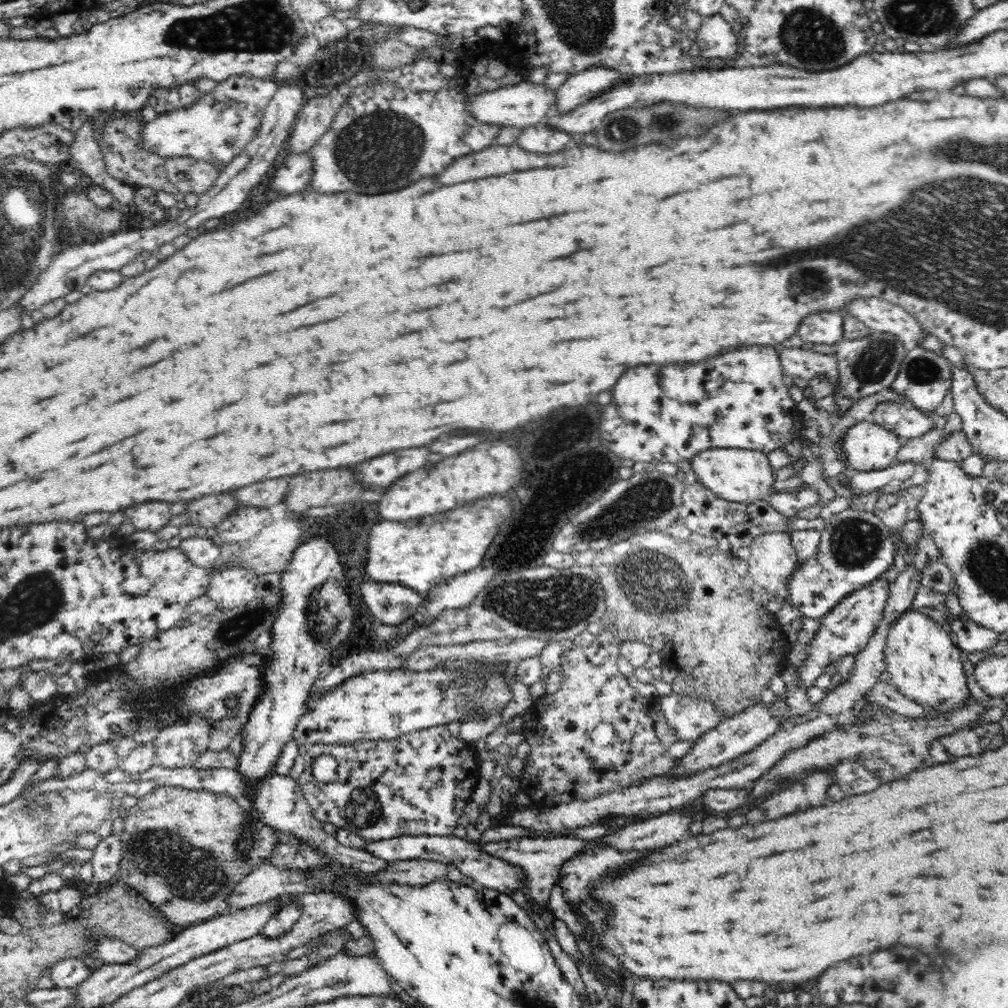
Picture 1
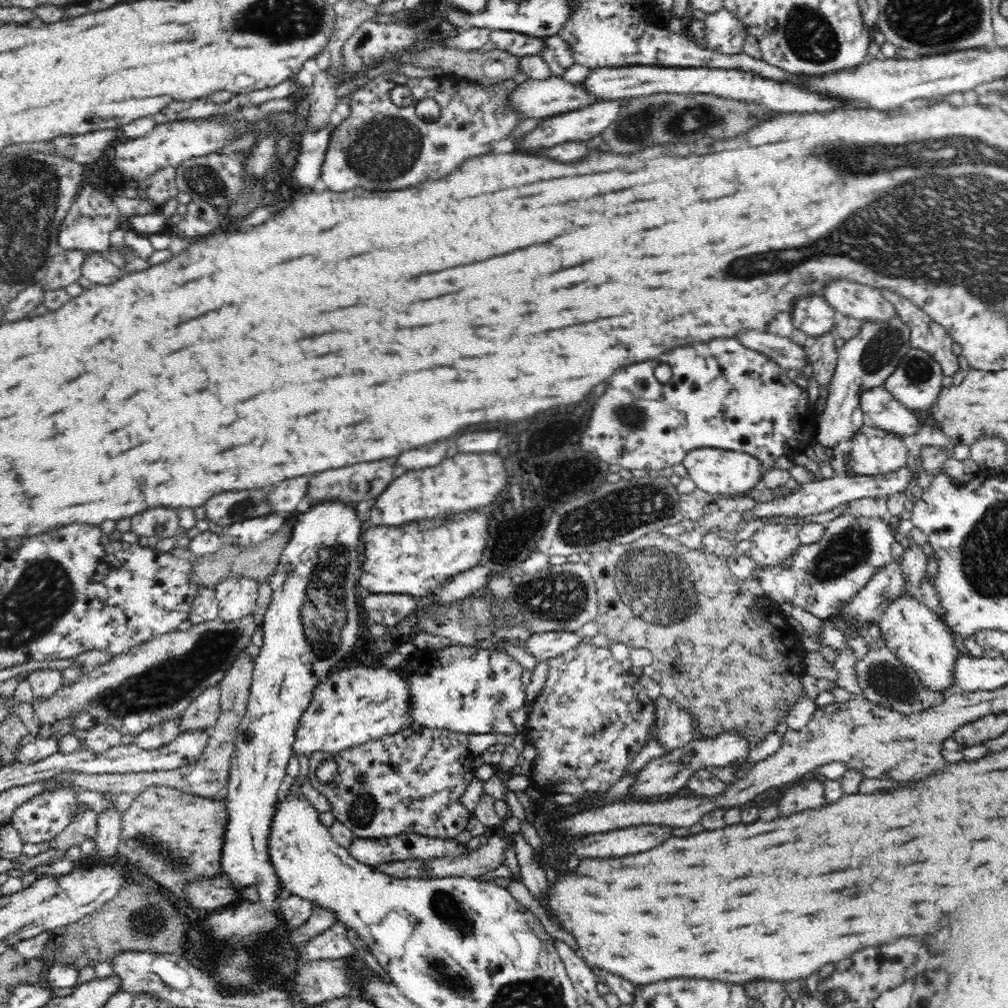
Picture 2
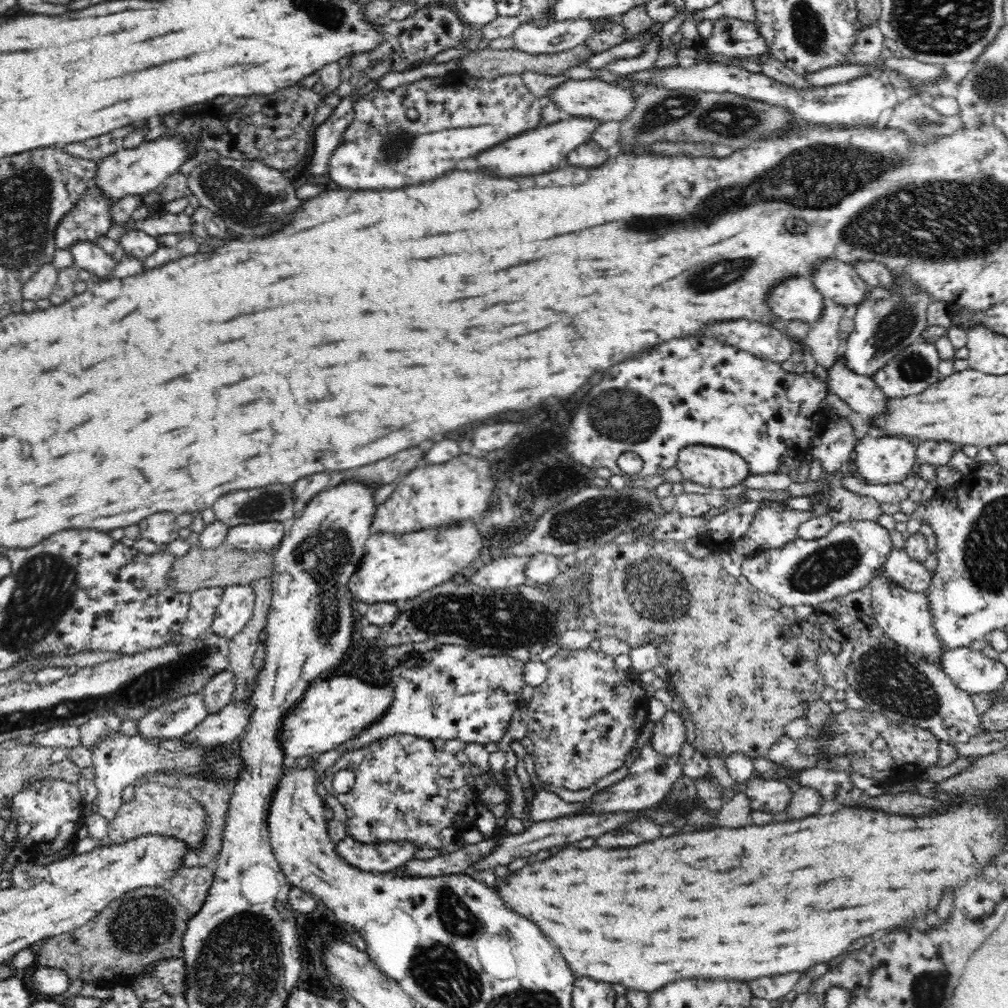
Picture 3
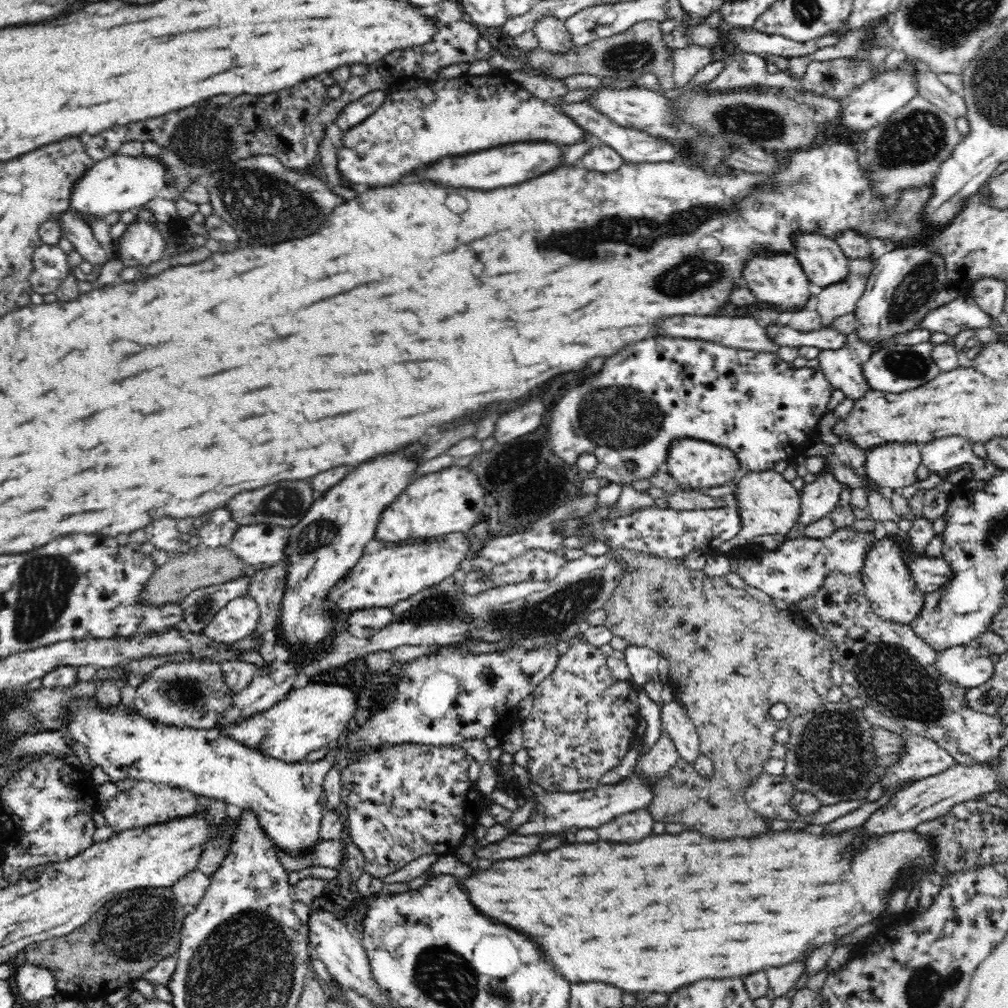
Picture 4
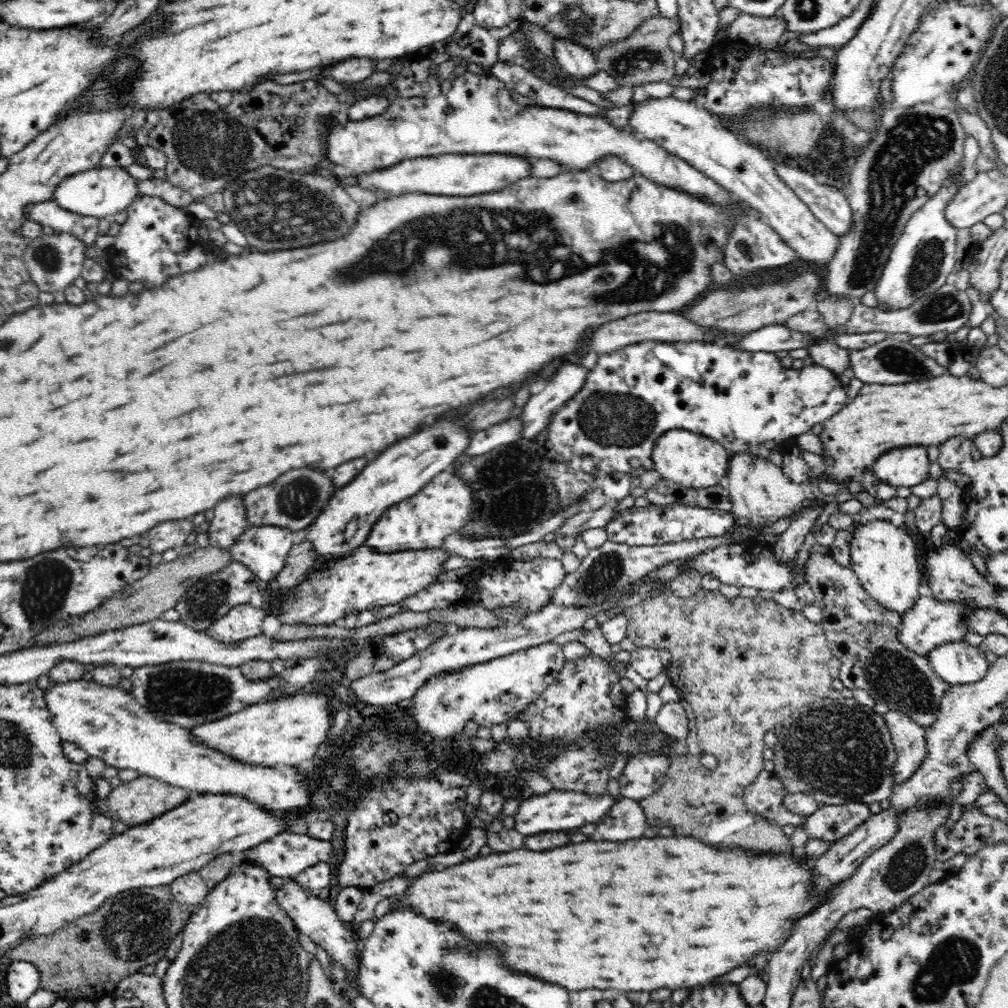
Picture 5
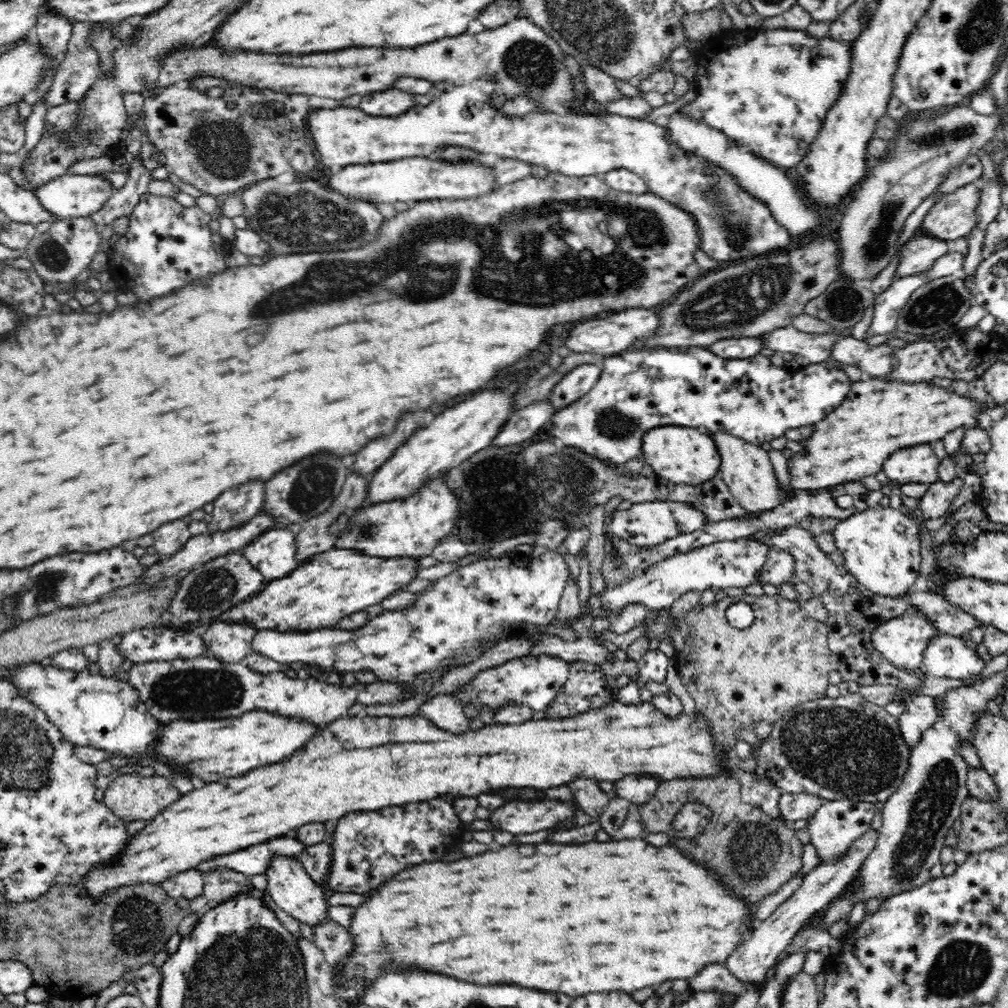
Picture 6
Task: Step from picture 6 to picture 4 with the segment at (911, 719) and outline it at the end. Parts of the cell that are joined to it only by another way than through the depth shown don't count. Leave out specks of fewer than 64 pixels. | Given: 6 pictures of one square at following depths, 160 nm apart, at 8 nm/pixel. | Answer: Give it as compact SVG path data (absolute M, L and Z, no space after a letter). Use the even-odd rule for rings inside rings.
M864 705L860 707L860 710L862 711L867 723L881 726L892 732L897 732L905 738L905 753L895 765L887 768L886 774L883 776L882 780L880 780L885 792L890 792L892 786L902 786L902 784L906 784L908 780L918 780L940 774L957 764L955 758L936 741L910 732L906 727L898 725L894 719L888 718L888 716L882 714L882 712L878 712L878 710L871 706Z

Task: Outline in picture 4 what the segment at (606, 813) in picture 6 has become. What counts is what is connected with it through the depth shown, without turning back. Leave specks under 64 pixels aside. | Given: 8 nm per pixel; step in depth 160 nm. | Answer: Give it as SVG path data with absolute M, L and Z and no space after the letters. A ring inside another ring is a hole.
M647 809L635 810L600 826L598 834L602 840L610 840L610 842L642 840L652 834L654 822L654 817Z

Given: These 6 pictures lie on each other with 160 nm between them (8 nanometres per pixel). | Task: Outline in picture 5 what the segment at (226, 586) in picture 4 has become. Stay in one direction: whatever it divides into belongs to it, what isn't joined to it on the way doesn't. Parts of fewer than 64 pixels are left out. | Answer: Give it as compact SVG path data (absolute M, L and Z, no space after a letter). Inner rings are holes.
M232 561L224 570L197 580L178 601L175 609L181 614L186 625L200 631L206 630L216 619L224 616L230 608L248 604L255 588L260 584L259 578L244 564Z

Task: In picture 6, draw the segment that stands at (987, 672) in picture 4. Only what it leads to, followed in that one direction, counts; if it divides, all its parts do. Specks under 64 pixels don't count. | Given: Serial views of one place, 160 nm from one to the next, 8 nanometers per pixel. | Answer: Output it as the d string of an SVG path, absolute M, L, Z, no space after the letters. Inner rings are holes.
M940 633L923 652L922 670L938 678L966 680L980 676L984 670L984 660L966 645L963 637Z

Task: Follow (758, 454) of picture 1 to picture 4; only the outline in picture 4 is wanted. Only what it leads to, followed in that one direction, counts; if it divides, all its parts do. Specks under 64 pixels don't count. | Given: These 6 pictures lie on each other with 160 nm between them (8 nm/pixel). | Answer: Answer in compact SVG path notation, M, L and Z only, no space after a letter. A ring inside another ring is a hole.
M676 440L668 452L665 469L671 474L673 483L690 488L714 488L735 481L743 471L736 455L728 448L715 446L702 440Z

